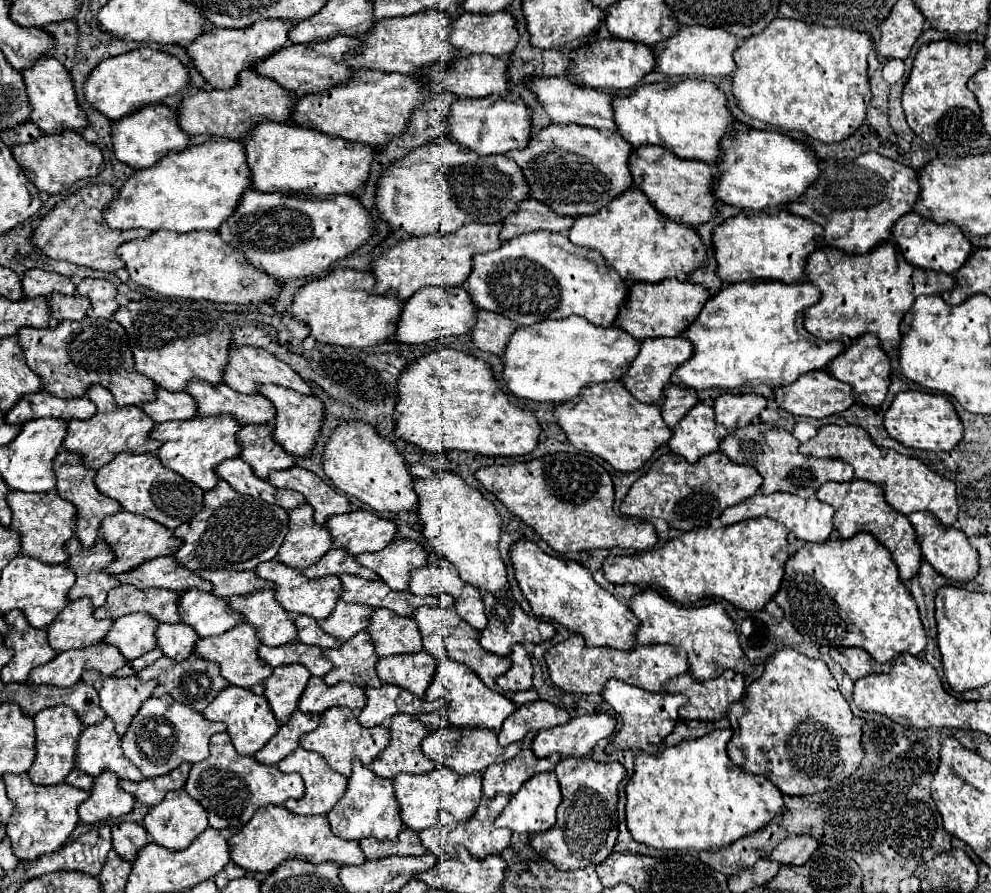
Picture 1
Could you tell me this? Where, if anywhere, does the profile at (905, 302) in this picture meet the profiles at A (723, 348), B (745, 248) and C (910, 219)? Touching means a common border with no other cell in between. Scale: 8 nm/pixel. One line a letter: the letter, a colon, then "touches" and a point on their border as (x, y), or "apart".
A: touches (811, 305)
B: touches (805, 263)
C: touches (916, 266)

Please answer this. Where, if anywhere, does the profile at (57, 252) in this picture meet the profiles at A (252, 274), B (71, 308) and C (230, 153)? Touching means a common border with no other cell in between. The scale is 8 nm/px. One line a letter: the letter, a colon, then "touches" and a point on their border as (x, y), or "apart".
A: touches (126, 242)
B: apart
C: touches (118, 228)

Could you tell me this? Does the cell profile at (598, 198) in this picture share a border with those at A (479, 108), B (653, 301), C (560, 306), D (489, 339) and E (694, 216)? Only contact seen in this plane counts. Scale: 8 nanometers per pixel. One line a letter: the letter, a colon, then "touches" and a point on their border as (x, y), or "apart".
A: touches (521, 148)
B: apart
C: apart
D: apart
E: touches (629, 168)

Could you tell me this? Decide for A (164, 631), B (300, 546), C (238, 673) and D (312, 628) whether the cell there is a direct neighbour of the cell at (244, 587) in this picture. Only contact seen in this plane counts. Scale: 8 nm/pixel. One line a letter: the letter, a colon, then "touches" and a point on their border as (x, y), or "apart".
A: apart
B: apart
C: apart
D: apart

